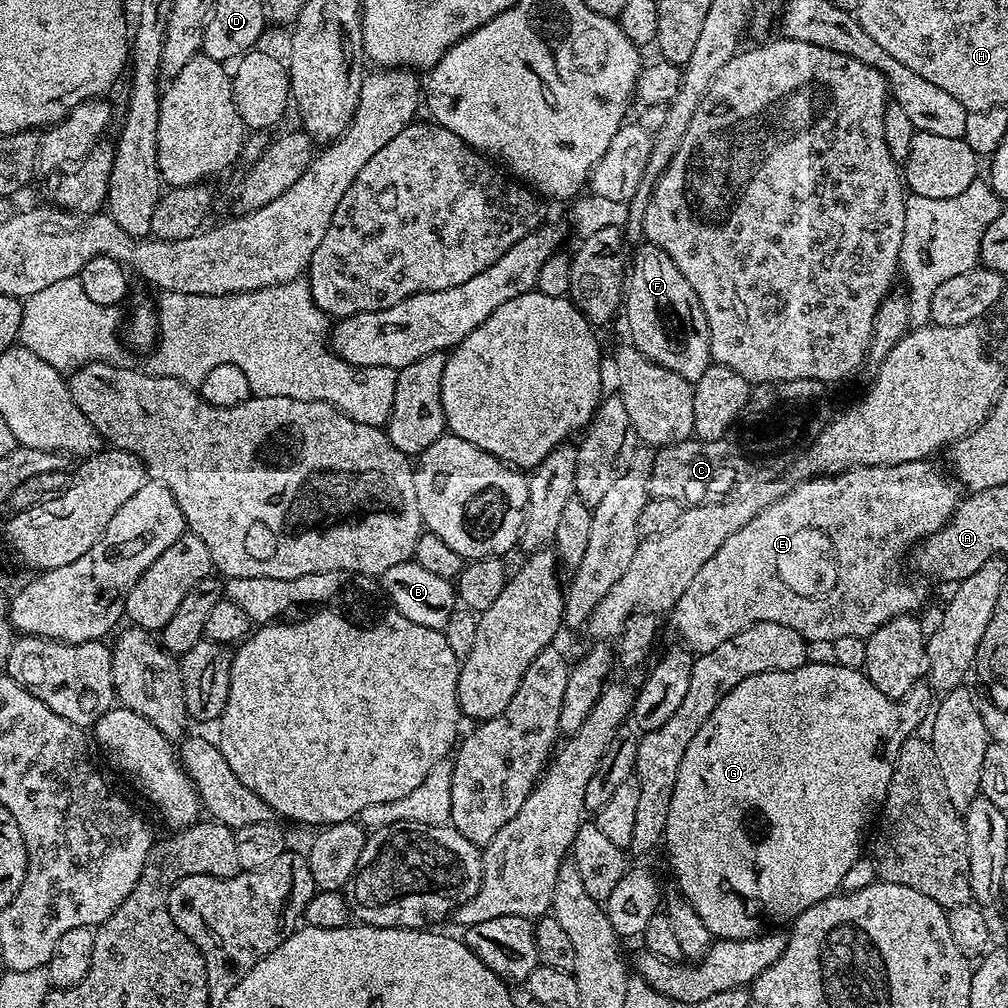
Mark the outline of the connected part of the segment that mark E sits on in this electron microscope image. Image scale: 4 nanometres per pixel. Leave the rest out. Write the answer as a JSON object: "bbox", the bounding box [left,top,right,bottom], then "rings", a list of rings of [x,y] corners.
{"bbox":[670,460,962,654],"rings":[[[915,460],[909,464],[848,468],[844,472],[837,472],[834,476],[812,476],[807,479],[801,484],[794,485],[785,496],[777,495],[772,503],[765,504],[759,514],[750,518],[746,526],[742,526],[742,530],[734,530],[734,534],[730,534],[730,538],[726,538],[726,542],[722,542],[722,546],[714,550],[714,558],[710,558],[710,562],[706,562],[706,566],[702,566],[702,570],[694,574],[690,586],[686,586],[686,594],[682,594],[682,598],[678,598],[676,605],[670,609],[672,624],[676,627],[677,634],[684,639],[681,640],[683,647],[689,652],[699,654],[714,650],[714,646],[722,646],[726,638],[734,638],[734,634],[758,622],[778,622],[778,626],[790,626],[798,630],[798,634],[802,634],[807,641],[834,641],[843,636],[867,638],[870,634],[874,634],[874,630],[878,630],[878,626],[894,618],[919,613],[919,608],[924,604],[924,596],[910,581],[900,580],[896,563],[907,548],[915,549],[928,536],[933,536],[956,512],[956,506],[962,499],[962,492],[954,483],[953,477],[948,474],[943,476],[928,460]]]}

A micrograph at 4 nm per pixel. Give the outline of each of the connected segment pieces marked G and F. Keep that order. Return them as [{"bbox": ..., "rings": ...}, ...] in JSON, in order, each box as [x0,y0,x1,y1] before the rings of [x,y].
[{"bbox":[666,663,910,940],"rings":[[[806,663],[798,670],[754,674],[750,678],[738,682],[738,686],[734,686],[734,690],[730,690],[730,694],[726,694],[726,698],[722,698],[722,702],[718,702],[718,706],[714,706],[710,718],[706,718],[706,722],[702,722],[702,730],[698,730],[698,734],[694,734],[694,739],[690,741],[690,746],[686,746],[686,754],[682,754],[682,766],[678,766],[678,782],[674,786],[674,798],[670,798],[670,814],[666,818],[666,833],[674,834],[676,832],[676,840],[670,841],[671,839],[669,839],[667,844],[669,843],[668,864],[672,867],[673,874],[676,875],[676,884],[680,887],[679,895],[694,908],[698,914],[698,918],[702,920],[706,926],[706,930],[713,938],[741,940],[742,938],[761,935],[761,933],[771,929],[773,926],[787,925],[789,922],[795,920],[797,916],[801,916],[810,906],[822,902],[825,896],[837,895],[838,886],[842,882],[842,874],[846,870],[850,870],[850,866],[854,866],[854,862],[860,859],[862,855],[860,843],[864,840],[864,827],[868,824],[868,815],[872,811],[875,813],[883,805],[886,798],[886,790],[890,786],[890,774],[894,774],[894,762],[898,758],[898,750],[902,746],[902,742],[906,742],[910,735],[910,729],[908,729],[908,708],[906,705],[907,703],[886,698],[886,694],[882,694],[882,690],[878,690],[878,686],[874,686],[874,682],[870,682],[863,671],[854,668],[843,668],[841,664],[837,663]]]},{"bbox":[622,242,713,382],"rings":[[[640,242],[635,245],[636,253],[630,256],[630,271],[626,276],[626,295],[622,300],[623,315],[628,315],[628,332],[632,335],[631,347],[637,348],[650,362],[678,374],[682,378],[695,382],[706,374],[708,365],[713,363],[710,350],[710,330],[706,314],[698,302],[698,294],[682,278],[682,270],[674,266],[670,254],[657,244]]]}]

